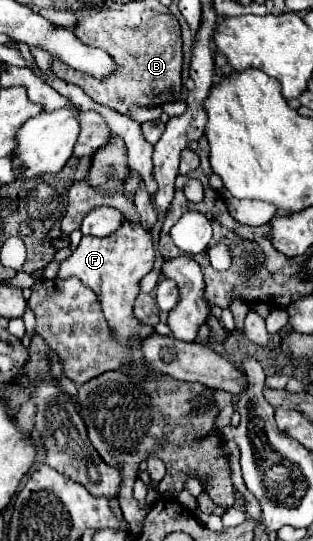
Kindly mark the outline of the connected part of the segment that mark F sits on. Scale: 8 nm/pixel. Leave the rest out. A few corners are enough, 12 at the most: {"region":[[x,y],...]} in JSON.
{"region":[[122,221],[82,237],[58,279],[78,277],[146,377],[140,343],[154,333],[134,317],[140,279],[154,267],[150,229]]}

